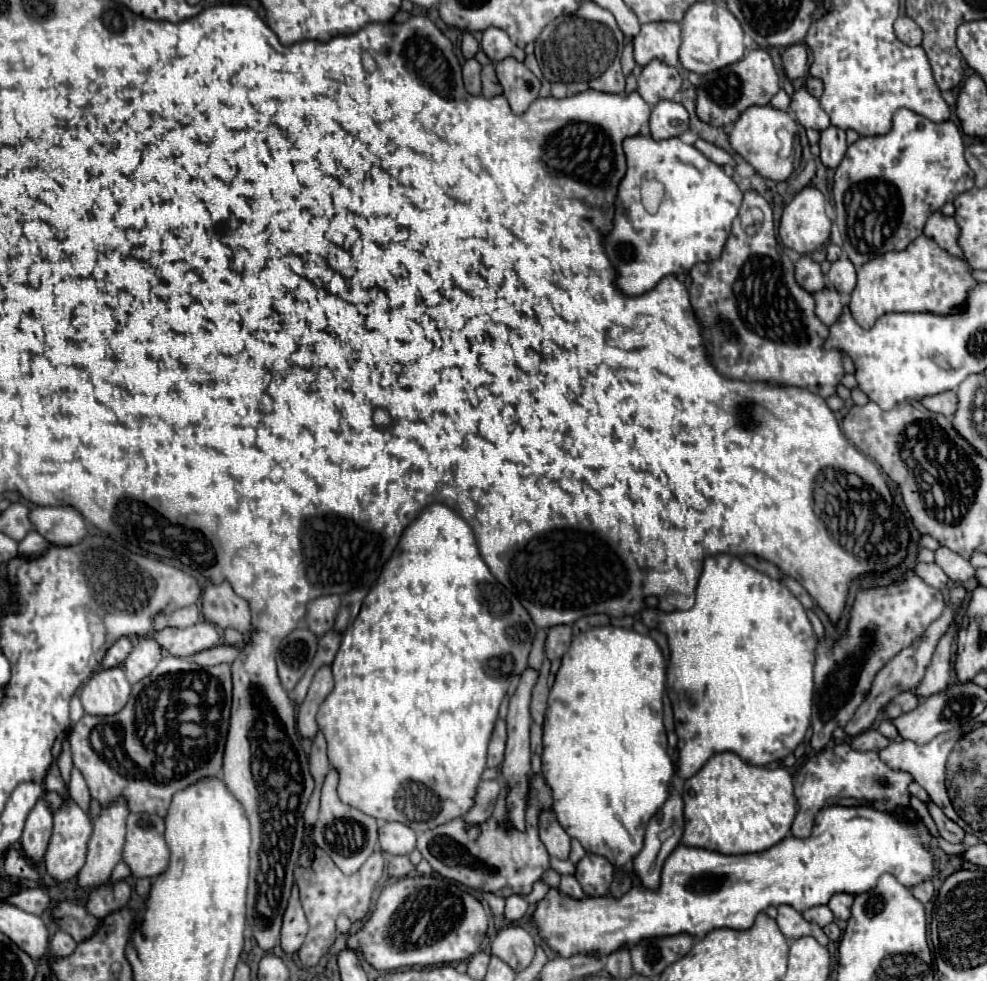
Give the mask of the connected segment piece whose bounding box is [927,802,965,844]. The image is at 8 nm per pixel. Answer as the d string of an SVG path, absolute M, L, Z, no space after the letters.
M929 802L927 808L929 808L929 812L931 812L931 816L933 816L935 824L937 824L939 834L941 834L947 842L957 844L957 842L961 842L961 840L965 838L965 830L963 830L961 826L957 826L953 820L949 820L949 818L941 812L941 808L937 808L933 802Z

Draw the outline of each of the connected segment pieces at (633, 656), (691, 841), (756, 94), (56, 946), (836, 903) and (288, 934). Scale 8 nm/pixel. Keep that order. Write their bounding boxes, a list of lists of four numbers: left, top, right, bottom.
[[541,626,675,868],[681,752,797,854],[695,48,779,128],[51,930,77,958],[829,894,853,920],[281,886,307,954]]

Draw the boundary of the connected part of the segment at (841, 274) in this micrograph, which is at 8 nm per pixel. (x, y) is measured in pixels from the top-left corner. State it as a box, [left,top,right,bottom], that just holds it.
[827,256,857,294]

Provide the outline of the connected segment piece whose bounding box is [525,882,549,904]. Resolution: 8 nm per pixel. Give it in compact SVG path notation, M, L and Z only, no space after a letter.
M535 882L535 884L533 884L533 890L525 896L525 900L527 900L529 904L535 904L535 902L539 902L539 900L547 894L547 890L549 890L547 884L543 884L543 882Z

